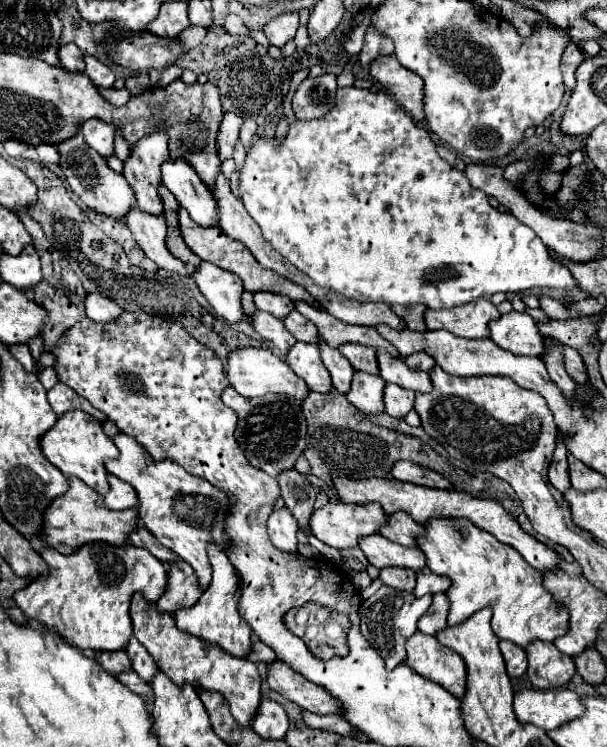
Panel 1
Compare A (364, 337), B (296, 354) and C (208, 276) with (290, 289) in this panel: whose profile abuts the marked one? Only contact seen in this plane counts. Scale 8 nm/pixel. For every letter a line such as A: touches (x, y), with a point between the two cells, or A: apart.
A: touches (309, 304)
B: apart
C: touches (228, 271)

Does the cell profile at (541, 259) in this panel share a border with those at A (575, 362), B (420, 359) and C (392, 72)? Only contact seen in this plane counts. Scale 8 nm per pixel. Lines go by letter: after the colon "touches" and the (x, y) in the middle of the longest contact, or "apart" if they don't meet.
A: apart
B: apart
C: touches (401, 107)

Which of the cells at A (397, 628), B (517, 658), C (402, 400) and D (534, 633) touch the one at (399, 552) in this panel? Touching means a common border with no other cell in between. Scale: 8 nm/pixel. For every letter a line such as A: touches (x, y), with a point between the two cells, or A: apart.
A: apart
B: apart
C: apart
D: touches (423, 554)

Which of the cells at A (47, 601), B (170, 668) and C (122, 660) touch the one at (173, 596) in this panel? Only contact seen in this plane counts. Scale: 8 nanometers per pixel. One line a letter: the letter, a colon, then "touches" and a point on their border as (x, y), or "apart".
A: touches (166, 586)
B: touches (162, 612)
C: apart

